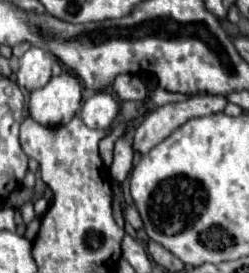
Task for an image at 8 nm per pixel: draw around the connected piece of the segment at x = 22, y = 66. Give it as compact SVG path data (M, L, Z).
M29 48L19 60L17 84L29 92L43 88L51 78L51 64L53 56L49 56L45 50Z

